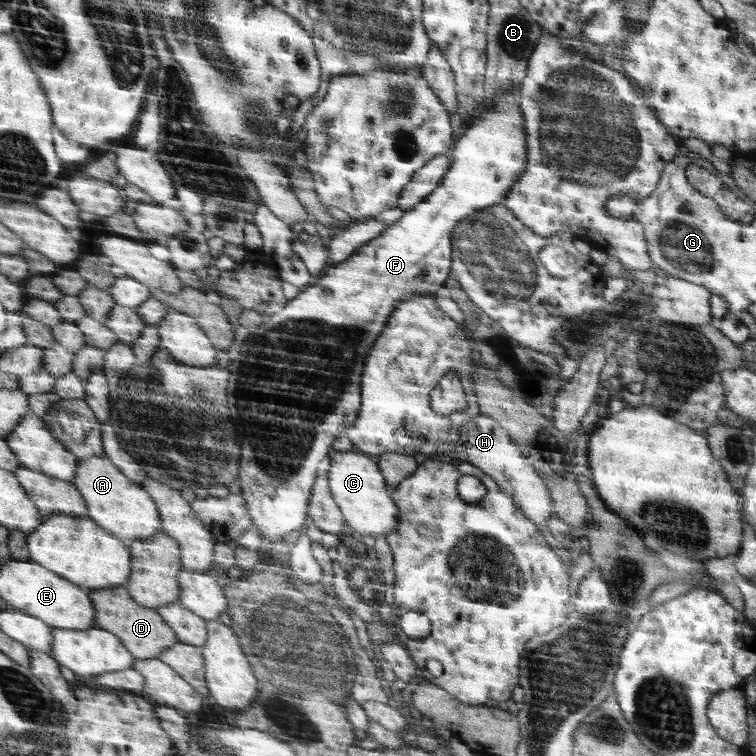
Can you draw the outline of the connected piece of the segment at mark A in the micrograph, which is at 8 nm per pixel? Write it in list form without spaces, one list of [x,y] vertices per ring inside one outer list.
[[[92,456],[80,459],[77,474],[70,482],[74,482],[82,492],[89,508],[88,517],[94,519],[98,526],[117,535],[123,542],[129,544],[134,540],[148,540],[162,531],[158,506],[152,497],[142,485],[122,473],[108,457]]]

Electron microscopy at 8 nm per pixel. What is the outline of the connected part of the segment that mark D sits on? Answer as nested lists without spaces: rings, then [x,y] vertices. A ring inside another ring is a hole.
[[[119,585],[118,588],[114,586],[106,589],[89,590],[89,594],[90,598],[93,599],[94,610],[96,610],[93,626],[98,626],[118,635],[118,638],[121,638],[135,659],[158,659],[179,641],[173,627],[162,618],[158,610],[142,606],[134,601],[134,598],[123,585]]]

